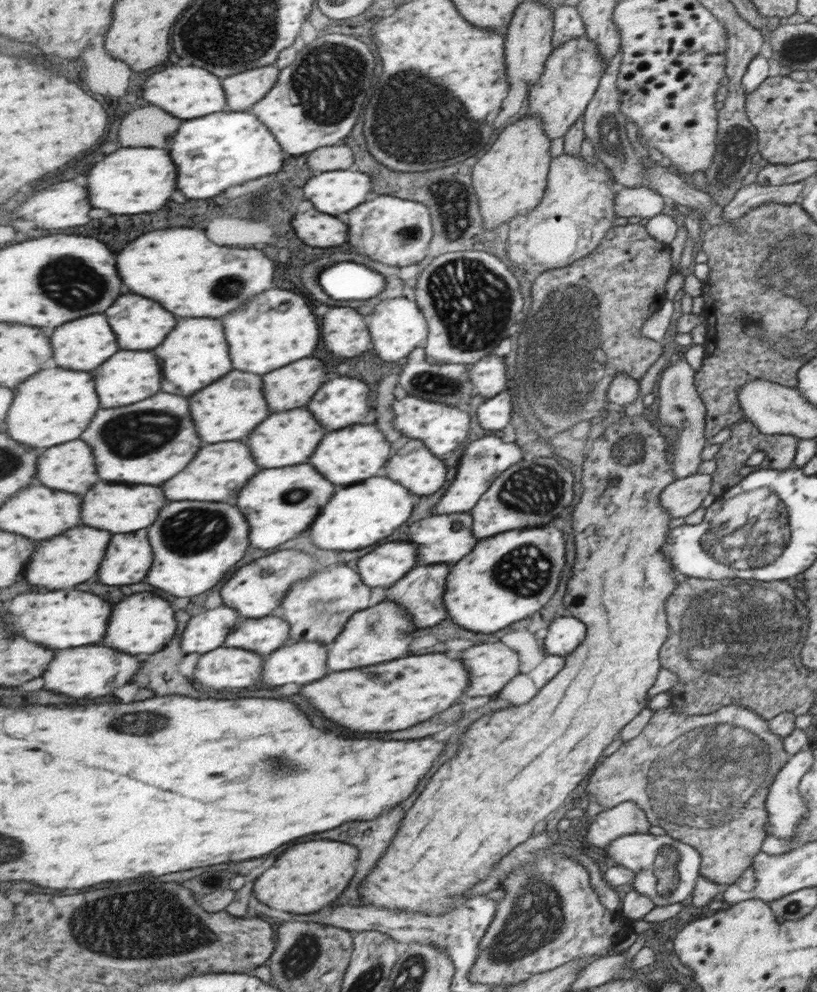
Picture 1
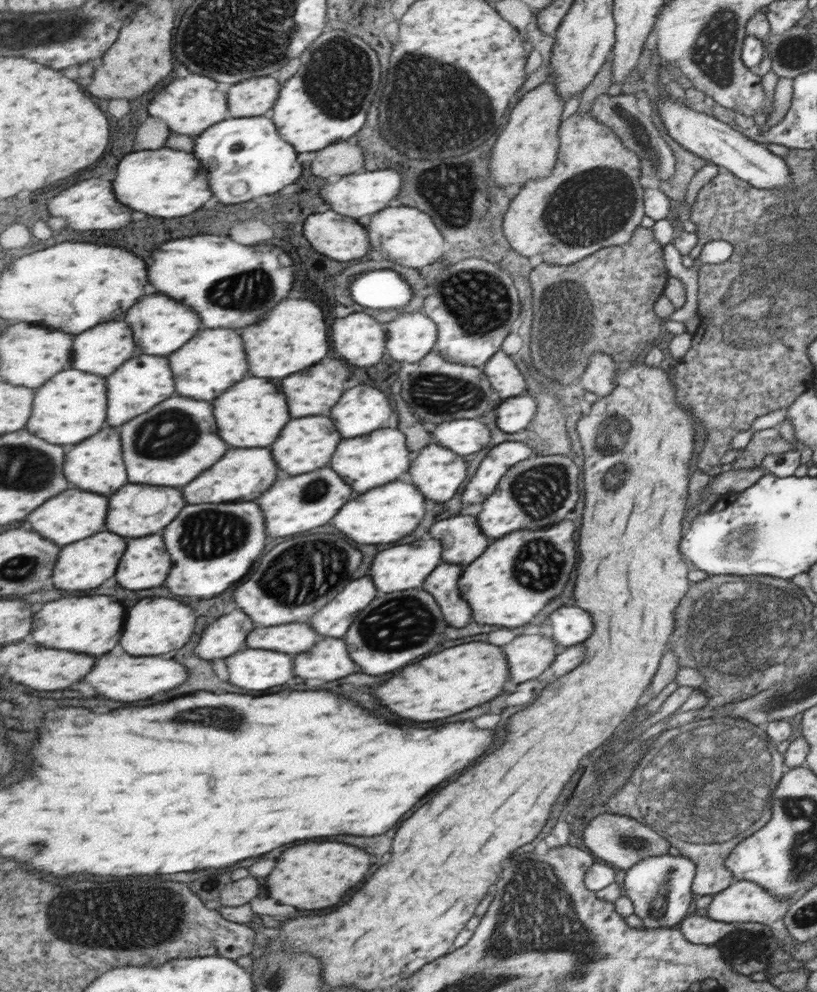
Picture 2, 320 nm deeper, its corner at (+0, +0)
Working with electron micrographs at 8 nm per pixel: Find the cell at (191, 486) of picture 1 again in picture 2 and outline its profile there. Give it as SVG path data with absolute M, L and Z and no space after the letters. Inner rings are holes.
M233 448L213 470L201 474L193 484L189 484L183 494L189 498L189 504L221 504L237 500L255 500L261 498L279 478L279 466L269 448Z

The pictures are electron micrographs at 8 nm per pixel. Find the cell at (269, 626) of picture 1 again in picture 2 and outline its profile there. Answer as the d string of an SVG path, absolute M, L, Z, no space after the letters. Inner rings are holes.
M309 624L255 628L249 636L249 648L281 650L285 654L301 654L319 642L319 634Z

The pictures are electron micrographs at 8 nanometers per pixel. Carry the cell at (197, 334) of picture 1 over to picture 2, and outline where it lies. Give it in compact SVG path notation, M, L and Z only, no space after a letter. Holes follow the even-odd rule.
M225 328L203 330L201 334L197 334L197 338L193 338L181 350L177 350L177 354L169 356L169 360L173 372L177 374L177 386L179 386L177 392L181 396L201 398L207 402L225 394L225 388L229 390L233 384L241 382L249 372L243 338L237 334L237 330L225 330Z

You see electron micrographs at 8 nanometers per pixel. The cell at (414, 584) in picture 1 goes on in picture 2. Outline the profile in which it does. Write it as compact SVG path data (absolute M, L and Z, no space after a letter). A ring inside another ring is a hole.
M441 564L425 582L425 590L429 590L447 616L447 622L455 628L463 628L471 622L471 606L461 598L459 580L463 568L457 564Z

